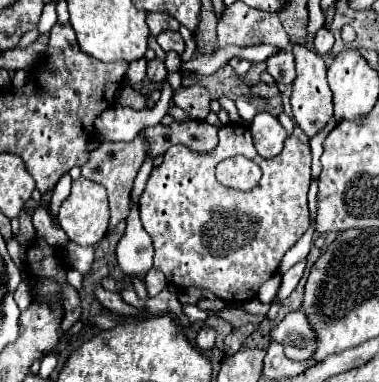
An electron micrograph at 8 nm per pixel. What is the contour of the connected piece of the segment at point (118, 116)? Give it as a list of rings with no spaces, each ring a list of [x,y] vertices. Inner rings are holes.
[[[165,81],[161,87],[161,97],[151,109],[133,111],[131,107],[123,105],[109,107],[95,121],[95,129],[99,131],[101,141],[131,141],[141,129],[161,123],[161,119],[167,115],[172,97],[173,89]]]

